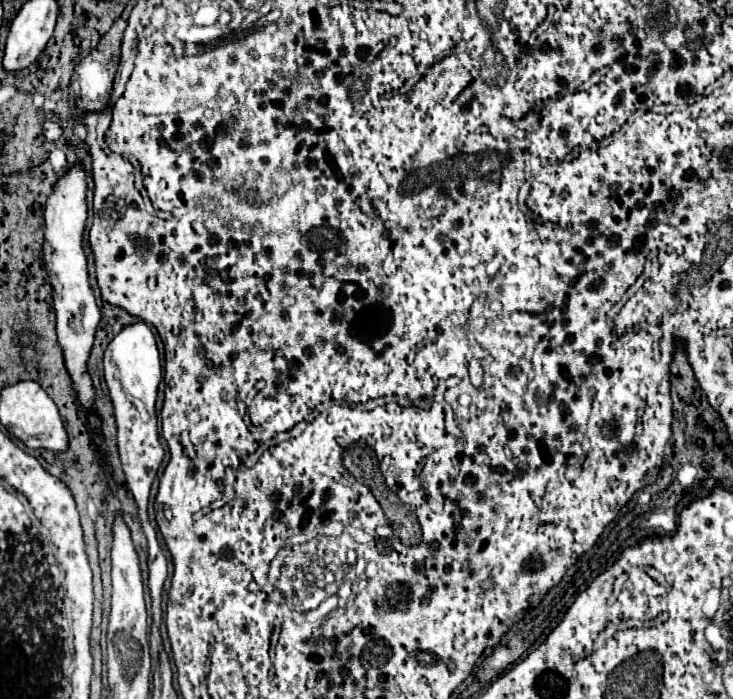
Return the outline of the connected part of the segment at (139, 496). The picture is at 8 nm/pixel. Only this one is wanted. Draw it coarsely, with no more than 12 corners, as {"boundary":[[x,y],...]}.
{"boundary":[[145,322],[105,350],[127,486],[147,536],[151,650],[169,662],[159,626],[167,558],[147,518],[163,462],[157,388],[163,379]]}

